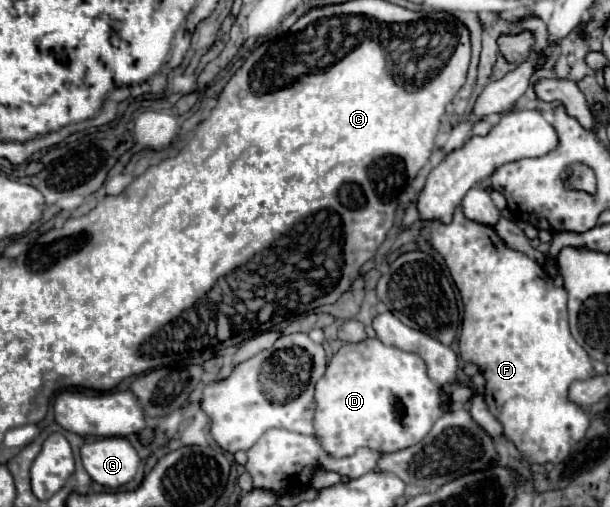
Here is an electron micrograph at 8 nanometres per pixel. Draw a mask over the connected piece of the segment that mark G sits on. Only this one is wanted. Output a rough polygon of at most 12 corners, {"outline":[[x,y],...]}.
{"outline":[[126,438],[90,440],[84,468],[106,488],[128,484],[140,458]]}

